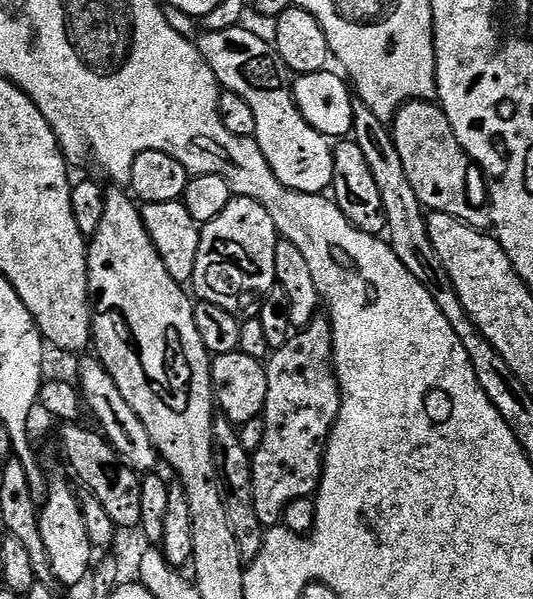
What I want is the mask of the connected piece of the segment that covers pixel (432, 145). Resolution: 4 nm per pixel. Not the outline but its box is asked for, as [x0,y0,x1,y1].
[393,100,489,231]

